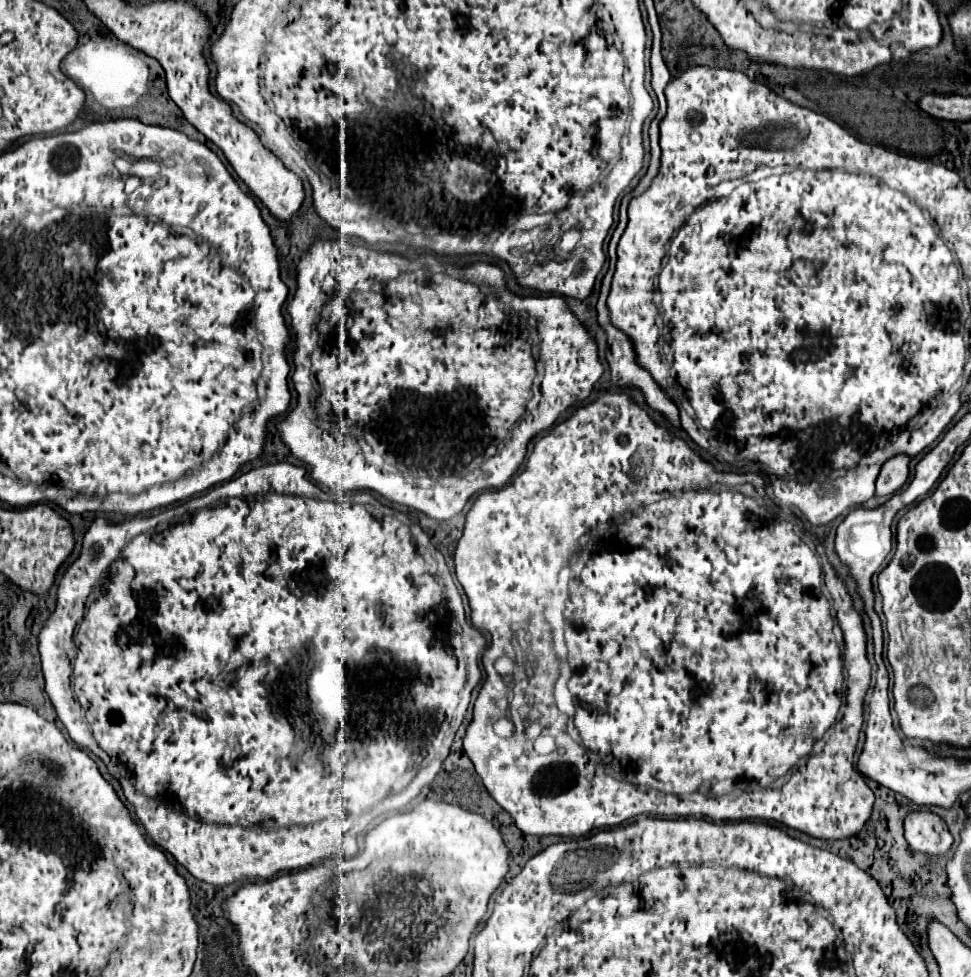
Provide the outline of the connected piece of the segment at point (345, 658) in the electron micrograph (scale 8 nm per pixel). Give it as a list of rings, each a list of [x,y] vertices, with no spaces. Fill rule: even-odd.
[[[292,463],[264,465],[220,487],[214,487],[206,495],[198,497],[200,499],[198,509],[192,509],[192,513],[176,513],[172,521],[162,521],[162,515],[136,517],[136,519],[132,517],[116,525],[108,523],[106,519],[96,519],[84,533],[80,557],[66,569],[66,573],[58,581],[56,609],[44,621],[44,627],[38,635],[42,675],[46,681],[44,691],[52,707],[56,709],[58,719],[66,727],[70,739],[78,747],[86,747],[96,757],[100,757],[110,775],[118,773],[118,767],[110,761],[110,757],[118,757],[120,761],[124,761],[124,767],[126,767],[124,775],[130,773],[128,781],[134,785],[134,789],[122,777],[120,777],[120,785],[128,803],[134,807],[138,821],[144,825],[146,833],[158,847],[168,851],[180,865],[184,865],[196,879],[204,883],[224,887],[240,881],[244,883],[244,881],[270,879],[278,875],[278,871],[314,867],[334,859],[336,855],[354,857],[358,853],[358,837],[368,829],[368,825],[374,819],[380,819],[382,815],[388,815],[394,811],[402,811],[402,807],[408,807],[408,803],[414,801],[422,793],[422,789],[434,781],[436,773],[442,767],[442,761],[450,753],[456,731],[466,717],[472,689],[482,679],[482,673],[478,667],[478,655],[484,651],[484,639],[464,614],[462,597],[457,590],[455,577],[448,570],[442,553],[432,544],[429,535],[419,524],[412,523],[408,517],[406,521],[406,515],[382,505],[369,492],[355,493],[349,494],[342,503],[329,501],[326,493],[306,477],[304,467],[298,467]],[[316,647],[342,649],[342,661],[336,657],[324,659],[328,655],[324,653],[318,655],[318,651],[312,651]],[[308,653],[309,655],[312,653],[312,658],[315,660],[311,673]],[[308,697],[321,717],[310,713]],[[440,755],[442,759],[434,761]],[[330,817],[346,819],[344,825],[348,827],[328,827],[328,829],[298,827],[298,825],[314,825]],[[250,863],[256,863],[256,879],[250,879]]]

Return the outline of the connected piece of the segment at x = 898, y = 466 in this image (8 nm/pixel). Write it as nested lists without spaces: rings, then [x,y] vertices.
[[[896,455],[882,465],[882,471],[880,471],[878,481],[876,481],[876,497],[894,495],[906,483],[908,463],[910,463],[910,457]]]

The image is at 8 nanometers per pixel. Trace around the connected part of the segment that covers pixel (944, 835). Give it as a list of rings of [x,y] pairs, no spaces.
[[[914,811],[904,819],[904,837],[912,851],[930,857],[942,857],[952,847],[952,835],[946,823],[930,811]]]

